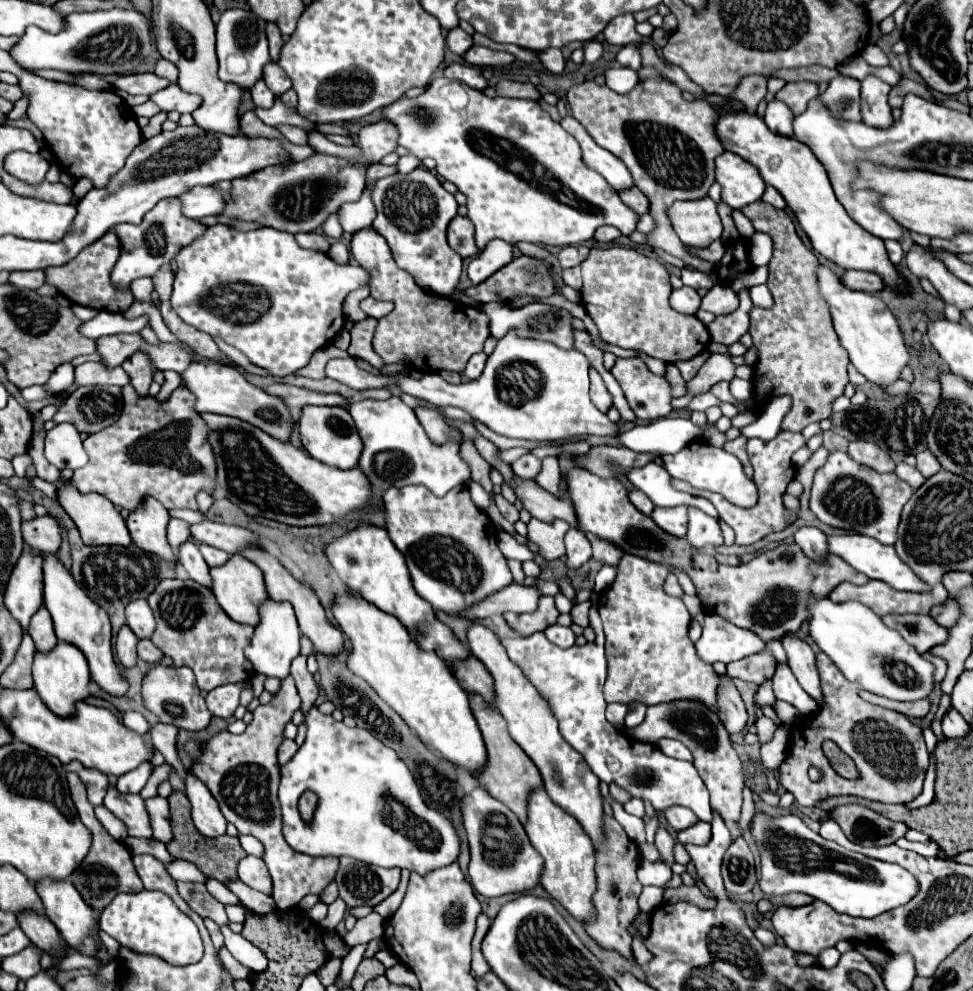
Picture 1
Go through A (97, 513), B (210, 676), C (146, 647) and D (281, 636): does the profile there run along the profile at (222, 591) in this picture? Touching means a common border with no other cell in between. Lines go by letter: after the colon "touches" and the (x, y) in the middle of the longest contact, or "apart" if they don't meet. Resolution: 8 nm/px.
A: apart
B: touches (224, 610)
C: apart
D: touches (258, 611)

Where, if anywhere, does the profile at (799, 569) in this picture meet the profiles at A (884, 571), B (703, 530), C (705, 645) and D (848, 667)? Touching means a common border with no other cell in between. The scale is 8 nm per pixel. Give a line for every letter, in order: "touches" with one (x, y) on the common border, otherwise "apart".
A: touches (850, 564)
B: touches (704, 548)
C: touches (737, 625)
D: touches (805, 602)

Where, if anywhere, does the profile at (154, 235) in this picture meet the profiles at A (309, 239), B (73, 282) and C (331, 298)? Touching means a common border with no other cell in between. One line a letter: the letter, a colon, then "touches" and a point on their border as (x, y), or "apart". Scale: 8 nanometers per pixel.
A: apart
B: touches (115, 263)
C: touches (188, 244)

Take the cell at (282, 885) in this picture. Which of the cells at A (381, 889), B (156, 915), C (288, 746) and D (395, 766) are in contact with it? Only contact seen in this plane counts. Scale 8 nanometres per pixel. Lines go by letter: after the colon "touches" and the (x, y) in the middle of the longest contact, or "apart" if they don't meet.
A: touches (337, 869)
B: apart
C: touches (277, 751)
D: touches (282, 830)

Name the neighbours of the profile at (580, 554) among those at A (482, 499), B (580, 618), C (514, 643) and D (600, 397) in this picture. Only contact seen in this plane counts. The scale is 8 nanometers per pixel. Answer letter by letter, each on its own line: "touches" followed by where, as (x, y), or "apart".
A: apart
B: apart
C: apart
D: apart

